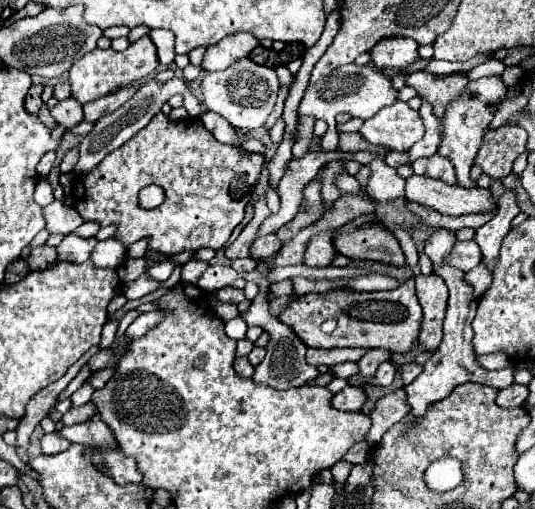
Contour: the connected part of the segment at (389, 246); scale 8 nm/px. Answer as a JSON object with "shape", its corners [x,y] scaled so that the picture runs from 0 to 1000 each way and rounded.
{"shape":[[[669,450],[669,458],[632,458],[628,493],[658,513],[714,513],[736,525],[759,525],[759,505],[733,458],[721,450]]]}

